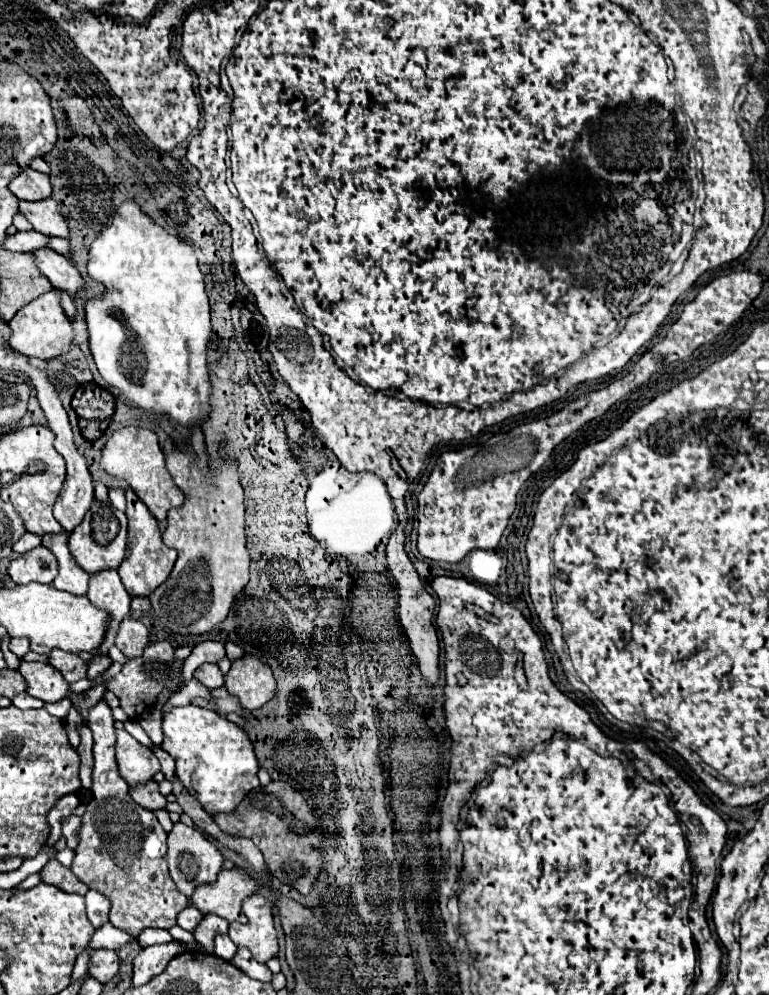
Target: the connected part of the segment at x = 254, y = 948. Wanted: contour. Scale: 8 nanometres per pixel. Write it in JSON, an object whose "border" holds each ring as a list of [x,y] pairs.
{"border":[[[254,894],[242,904],[244,914],[248,916],[248,924],[230,924],[230,938],[236,946],[248,948],[258,962],[266,962],[278,954],[278,938],[274,928],[274,904]]]}

